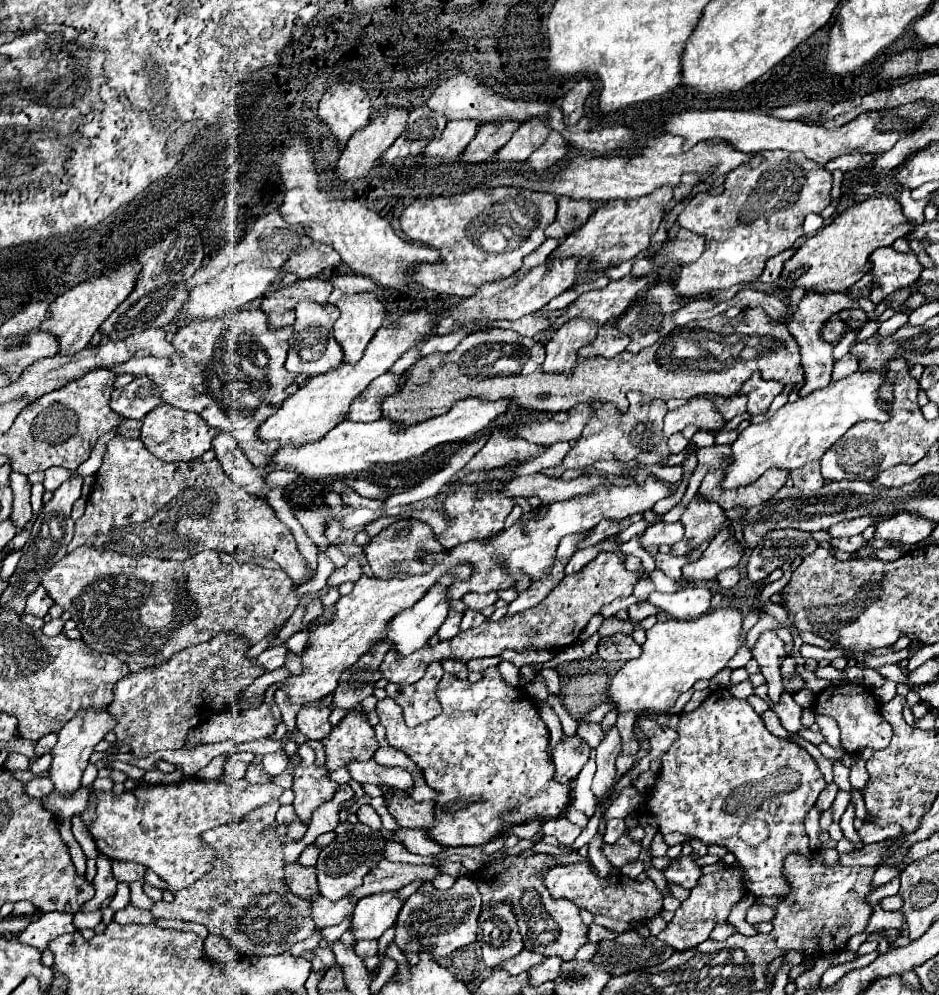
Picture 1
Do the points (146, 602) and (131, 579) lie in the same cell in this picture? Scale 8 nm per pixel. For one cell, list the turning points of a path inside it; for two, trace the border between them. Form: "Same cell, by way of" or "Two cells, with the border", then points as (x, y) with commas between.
Same cell, by way of (142, 590)

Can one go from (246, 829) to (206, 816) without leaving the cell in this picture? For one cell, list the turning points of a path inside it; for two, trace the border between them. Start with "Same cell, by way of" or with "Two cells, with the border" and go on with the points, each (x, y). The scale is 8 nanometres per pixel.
Two cells, with the border (206, 874), (211, 869), (214, 853), (212, 849), (208, 849), (201, 842), (200, 835), (223, 824), (239, 823), (251, 810), (274, 799), (279, 801)

